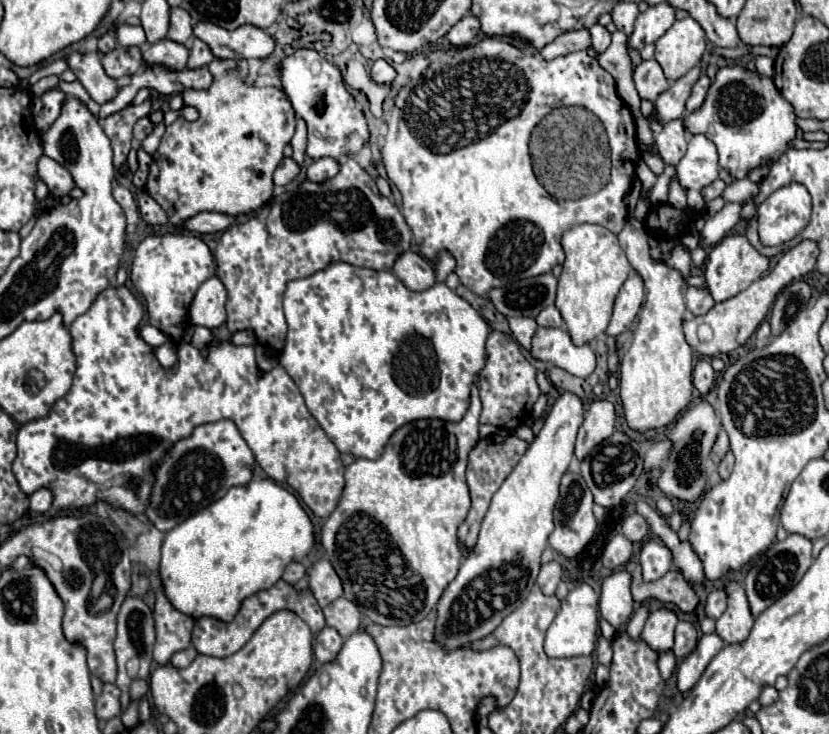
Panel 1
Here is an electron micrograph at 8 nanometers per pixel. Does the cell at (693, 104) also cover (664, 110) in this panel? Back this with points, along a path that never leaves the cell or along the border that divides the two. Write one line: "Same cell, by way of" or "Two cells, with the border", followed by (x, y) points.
Two cells, with the border (687, 114), (686, 103), (689, 99), (693, 84), (695, 84), (695, 82), (699, 79), (699, 76), (701, 76), (701, 74), (705, 72)

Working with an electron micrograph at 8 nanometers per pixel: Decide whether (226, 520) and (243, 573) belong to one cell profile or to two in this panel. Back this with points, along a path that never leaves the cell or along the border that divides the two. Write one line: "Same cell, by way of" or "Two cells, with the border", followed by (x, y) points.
Same cell, by way of (235, 538), (242, 572)

